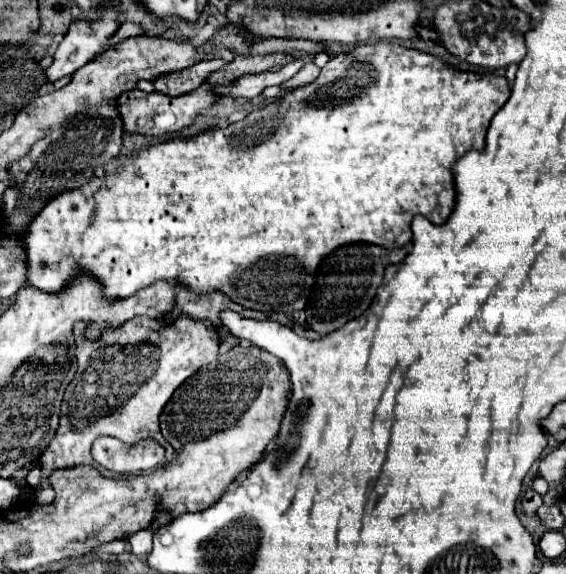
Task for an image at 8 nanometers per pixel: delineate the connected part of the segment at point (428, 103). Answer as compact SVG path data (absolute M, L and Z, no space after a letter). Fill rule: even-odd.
M380 41L374 45L358 45L348 53L332 55L330 61L322 67L316 81L286 91L286 99L282 95L272 103L264 103L252 113L248 113L242 121L230 123L224 129L210 129L190 139L170 139L166 143L142 149L134 157L124 159L122 167L114 173L108 173L102 179L92 177L82 187L66 191L52 199L24 233L24 245L28 251L26 285L34 285L42 291L56 293L70 281L70 277L76 271L84 269L90 271L94 277L100 277L100 283L106 287L108 299L118 299L130 297L134 291L148 287L154 281L176 279L180 283L186 283L196 293L220 289L242 307L264 313L292 315L294 311L300 311L306 305L306 291L314 285L318 261L322 261L322 257L326 257L326 253L332 253L338 245L346 245L350 241L366 241L382 245L386 249L394 249L410 241L410 223L414 215L424 215L430 223L436 225L442 225L450 217L456 205L456 185L452 167L464 153L472 149L484 151L490 119L508 101L508 97L510 85L504 75L480 75L472 71L460 71L430 53L422 53L418 49L408 49L394 43Z

